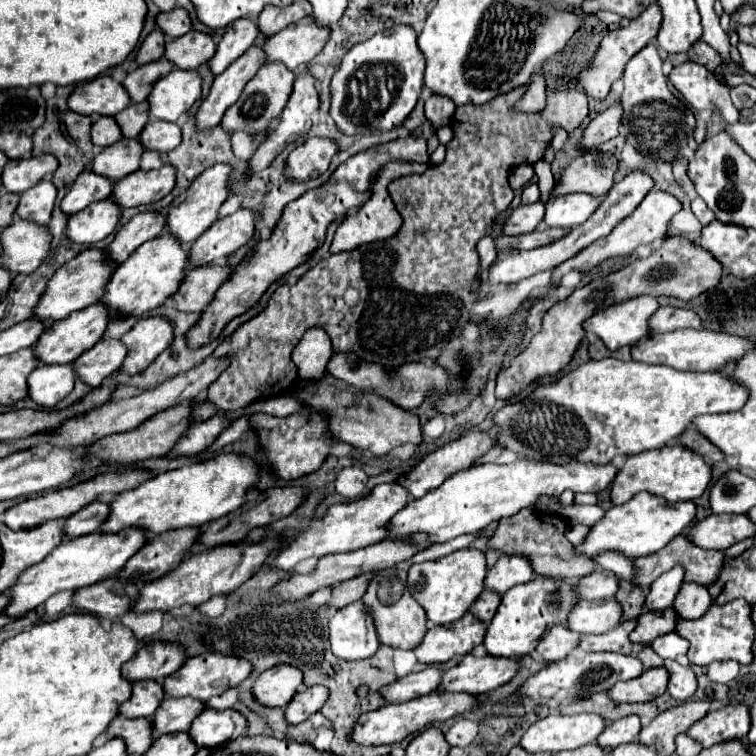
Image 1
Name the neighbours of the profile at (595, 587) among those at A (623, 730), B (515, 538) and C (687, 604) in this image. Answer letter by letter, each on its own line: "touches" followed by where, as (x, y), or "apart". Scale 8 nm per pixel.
A: apart
B: touches (589, 573)
C: apart

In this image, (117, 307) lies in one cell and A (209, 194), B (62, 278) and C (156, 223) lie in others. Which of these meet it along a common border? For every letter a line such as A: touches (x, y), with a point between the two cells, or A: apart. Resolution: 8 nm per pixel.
A: touches (176, 238)
B: touches (108, 281)
C: touches (141, 244)

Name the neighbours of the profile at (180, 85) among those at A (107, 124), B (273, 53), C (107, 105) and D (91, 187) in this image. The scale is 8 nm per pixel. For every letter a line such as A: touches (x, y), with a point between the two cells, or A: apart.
A: apart
B: apart
C: apart
D: apart

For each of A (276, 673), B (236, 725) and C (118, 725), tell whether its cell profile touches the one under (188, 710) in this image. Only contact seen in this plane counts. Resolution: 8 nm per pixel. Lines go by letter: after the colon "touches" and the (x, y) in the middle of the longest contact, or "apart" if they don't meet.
A: apart
B: touches (194, 718)
C: touches (152, 728)

